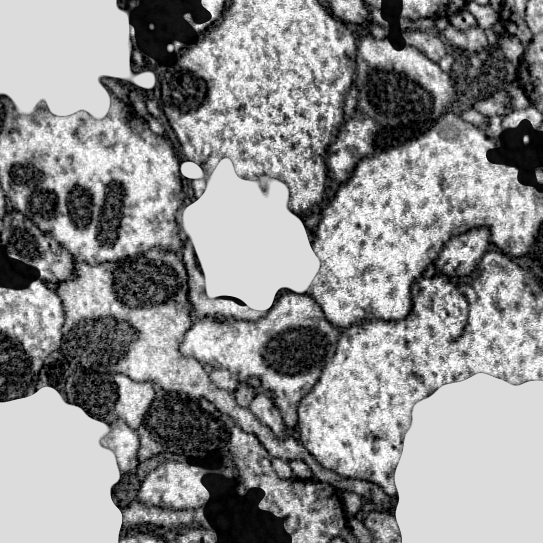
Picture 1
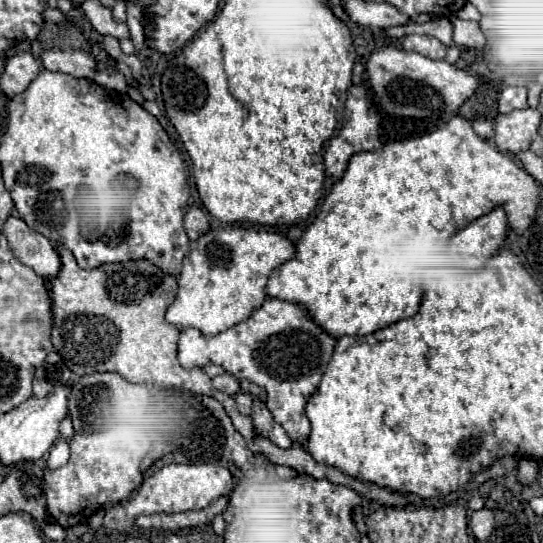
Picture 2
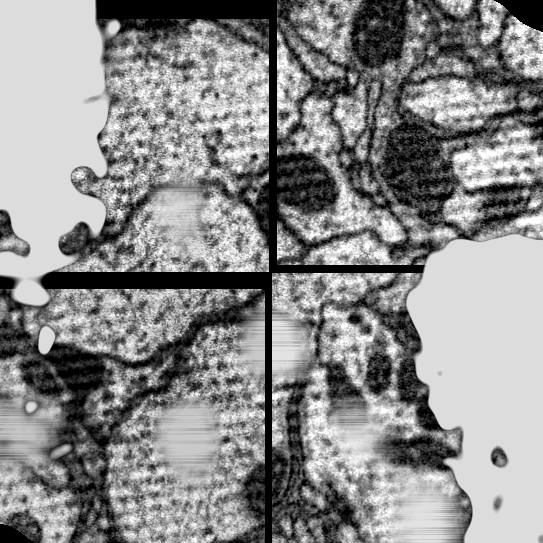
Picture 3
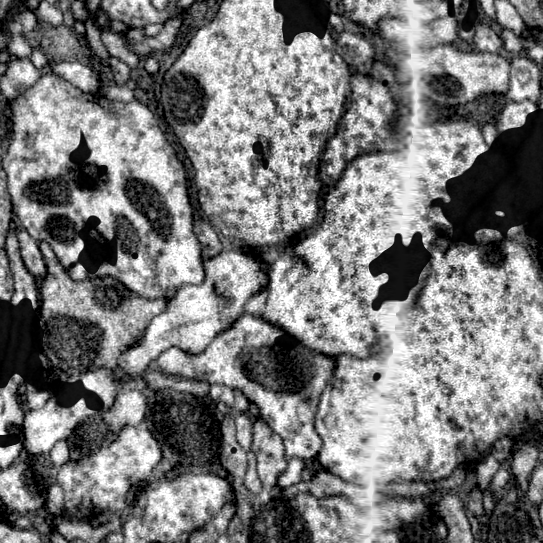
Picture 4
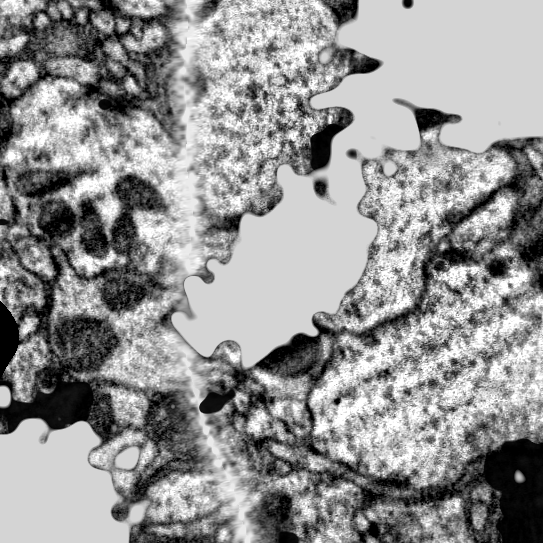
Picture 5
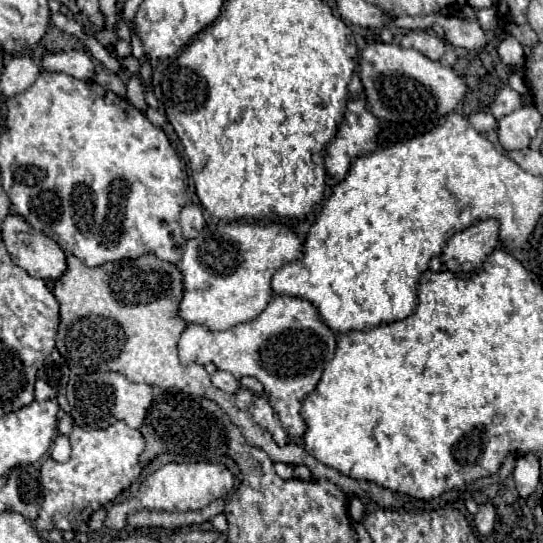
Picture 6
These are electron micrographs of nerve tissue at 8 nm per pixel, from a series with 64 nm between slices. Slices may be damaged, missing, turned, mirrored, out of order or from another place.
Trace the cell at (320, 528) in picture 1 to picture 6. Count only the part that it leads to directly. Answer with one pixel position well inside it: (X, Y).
(258, 529)

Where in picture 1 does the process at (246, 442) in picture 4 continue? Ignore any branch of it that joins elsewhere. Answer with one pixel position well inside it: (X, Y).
(244, 395)

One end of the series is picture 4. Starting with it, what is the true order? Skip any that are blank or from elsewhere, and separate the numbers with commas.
4, 3, 5, 2, 6, 1

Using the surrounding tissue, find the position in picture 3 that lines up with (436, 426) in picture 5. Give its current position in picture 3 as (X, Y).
(186, 74)

